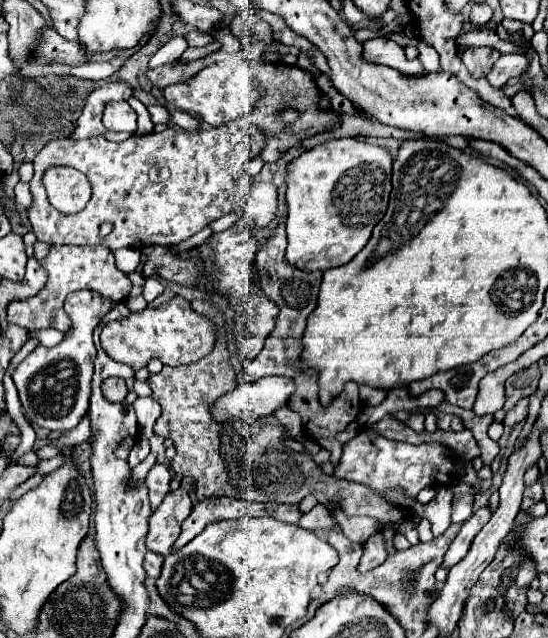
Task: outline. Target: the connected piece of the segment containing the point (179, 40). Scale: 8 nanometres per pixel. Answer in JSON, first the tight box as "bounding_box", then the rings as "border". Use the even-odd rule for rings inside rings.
{"bounding_box":[148,35,188,69],"border":[[[175,35],[162,47],[148,63],[148,69],[154,69],[156,66],[169,65],[174,60],[181,57],[188,48],[188,43],[183,36]]]}

